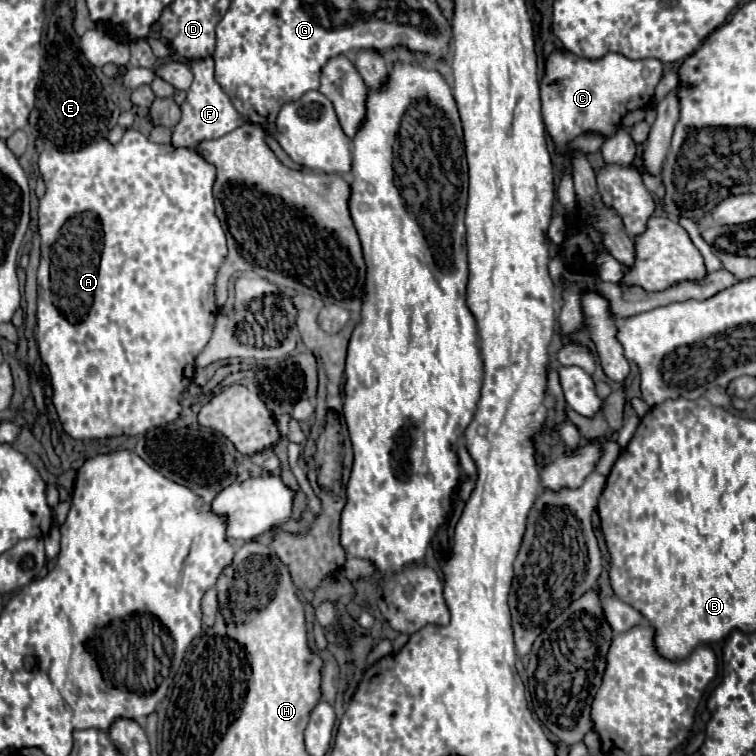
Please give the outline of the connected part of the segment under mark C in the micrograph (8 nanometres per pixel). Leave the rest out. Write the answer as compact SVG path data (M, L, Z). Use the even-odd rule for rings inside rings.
M567 51L551 53L545 65L545 75L539 83L547 133L557 145L569 143L581 135L581 131L605 131L605 137L613 135L613 129L621 127L625 113L643 109L651 103L661 73L663 63L659 59L633 61L621 53L609 53L591 61Z

